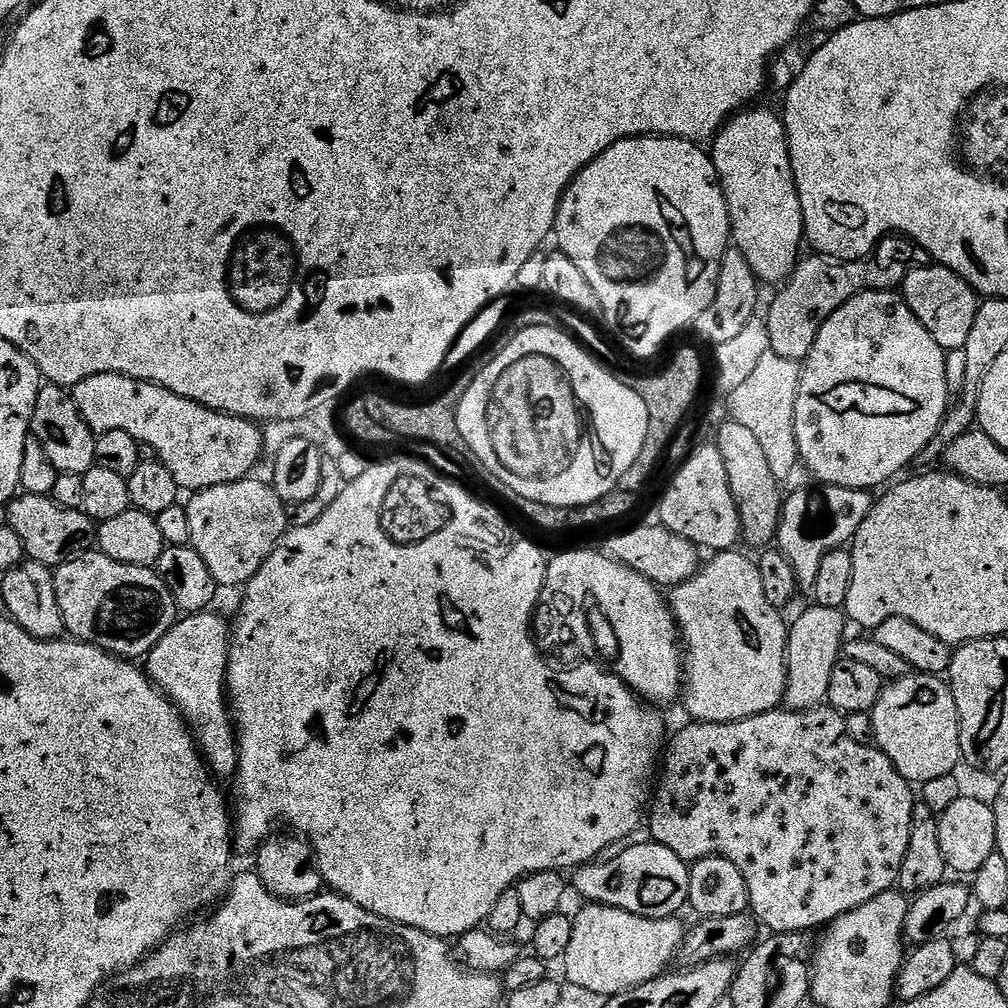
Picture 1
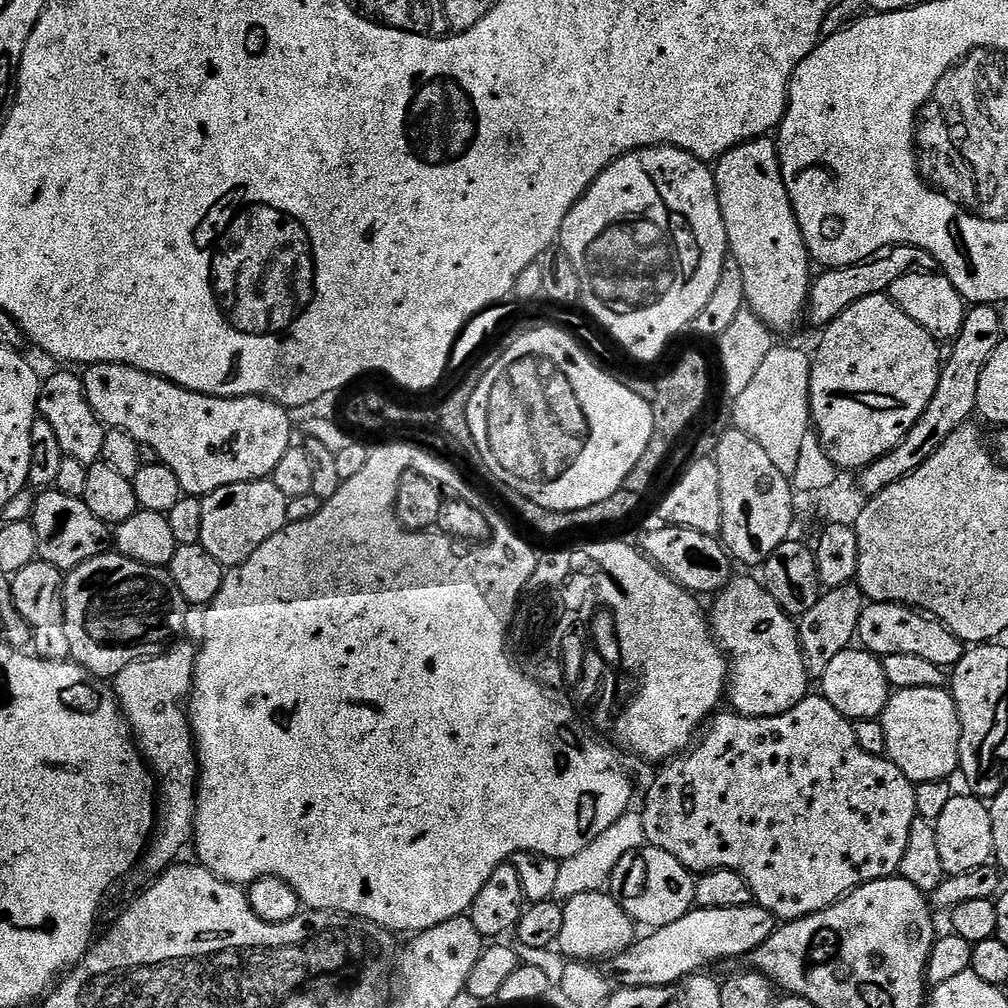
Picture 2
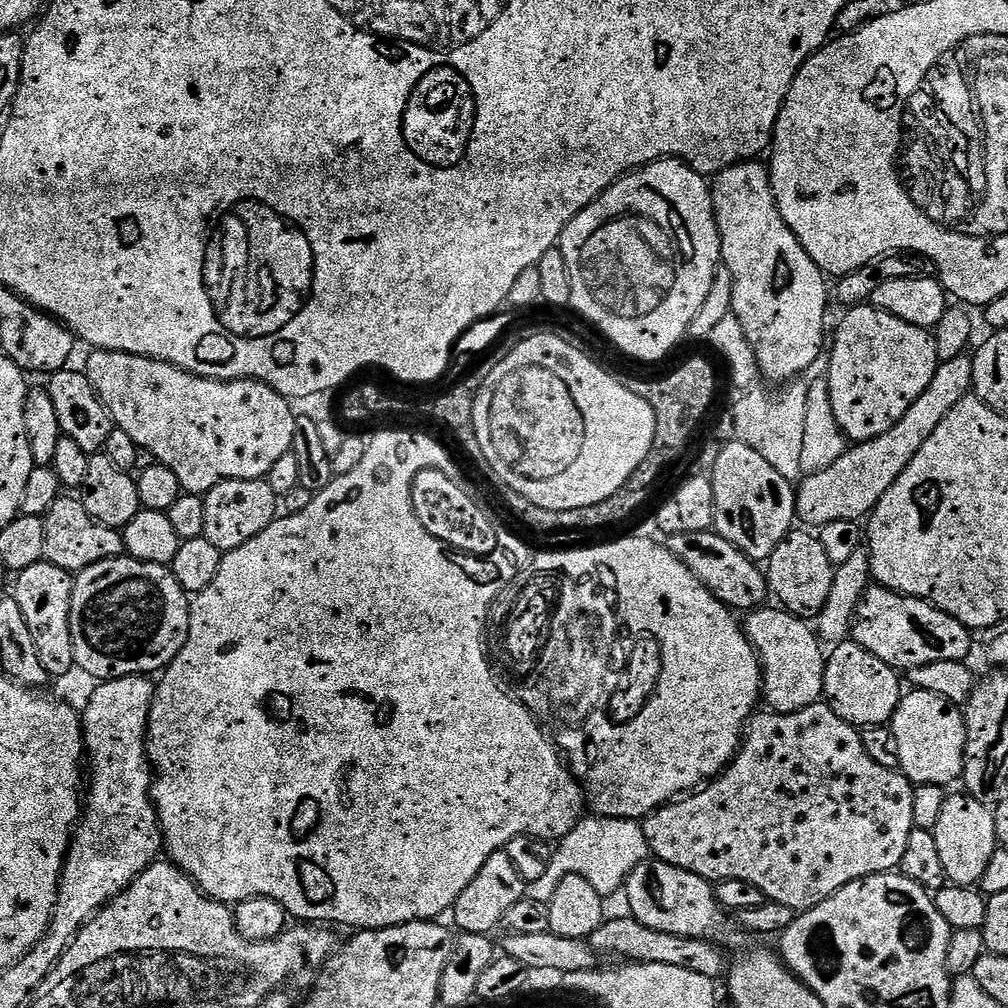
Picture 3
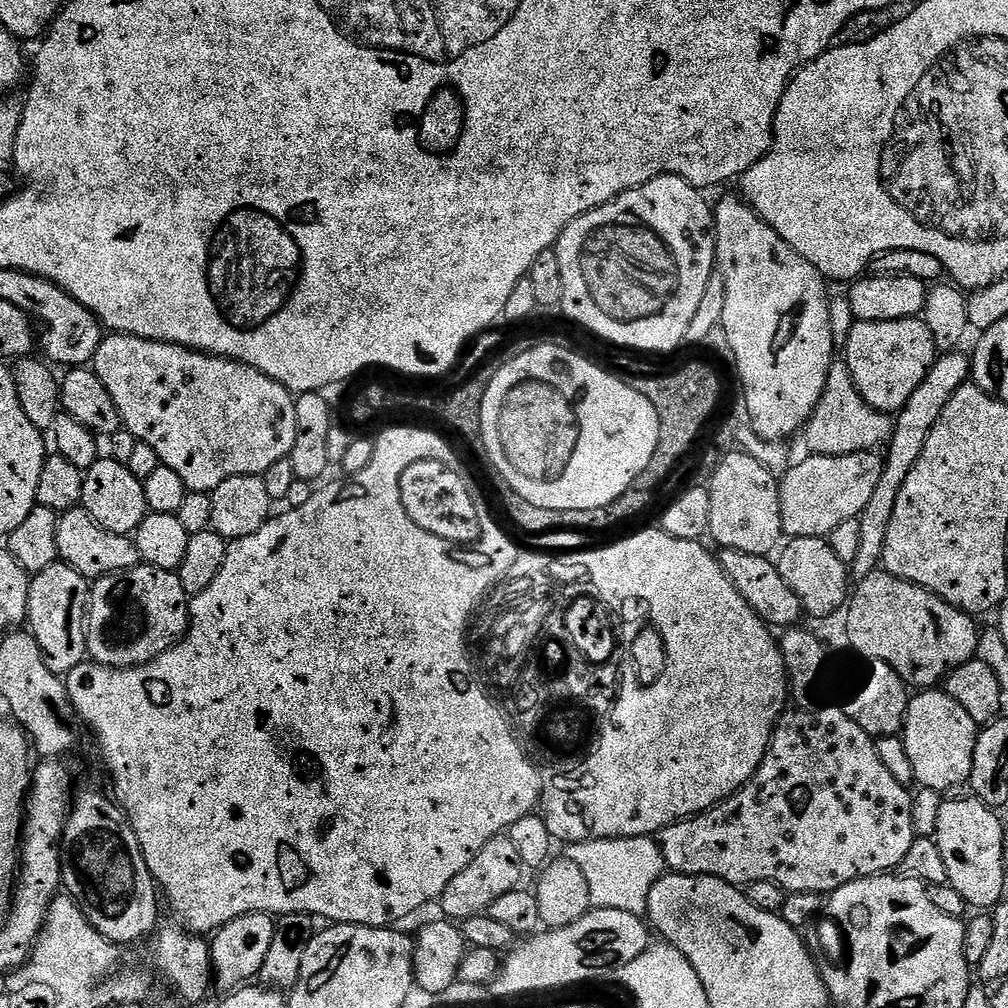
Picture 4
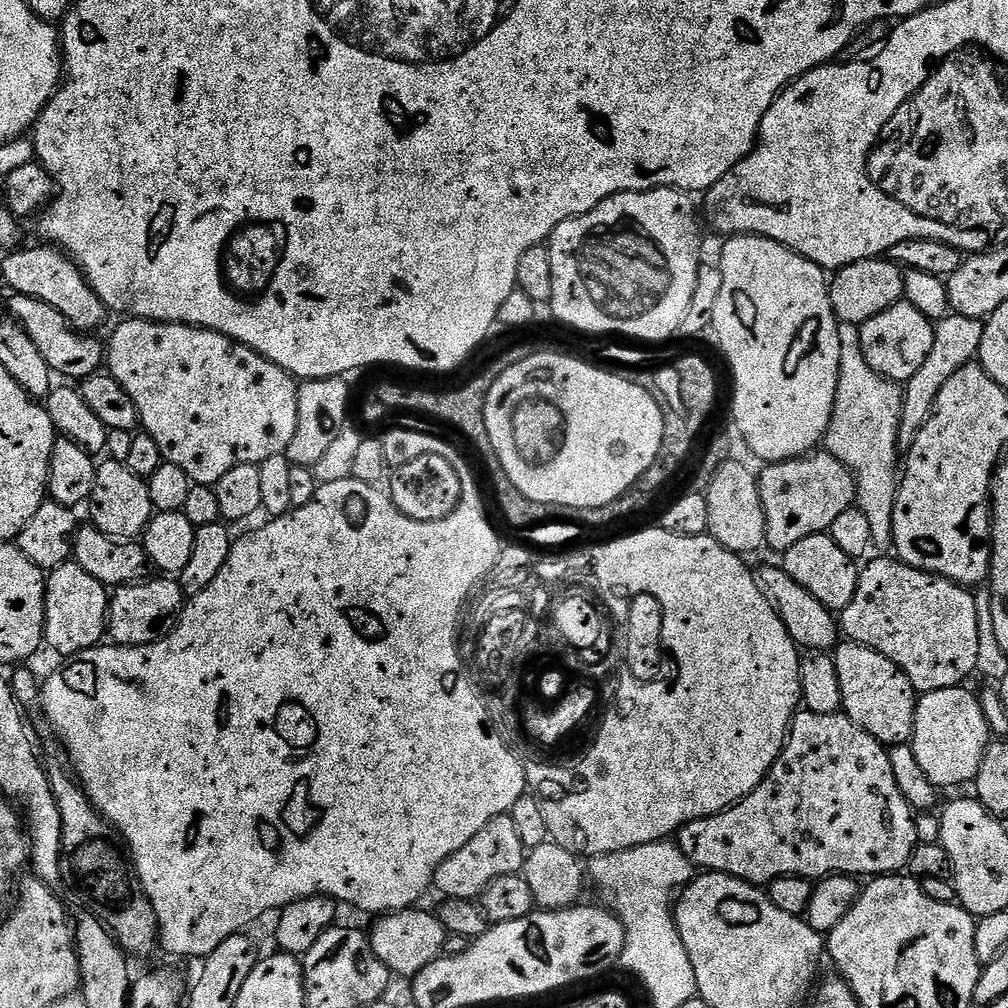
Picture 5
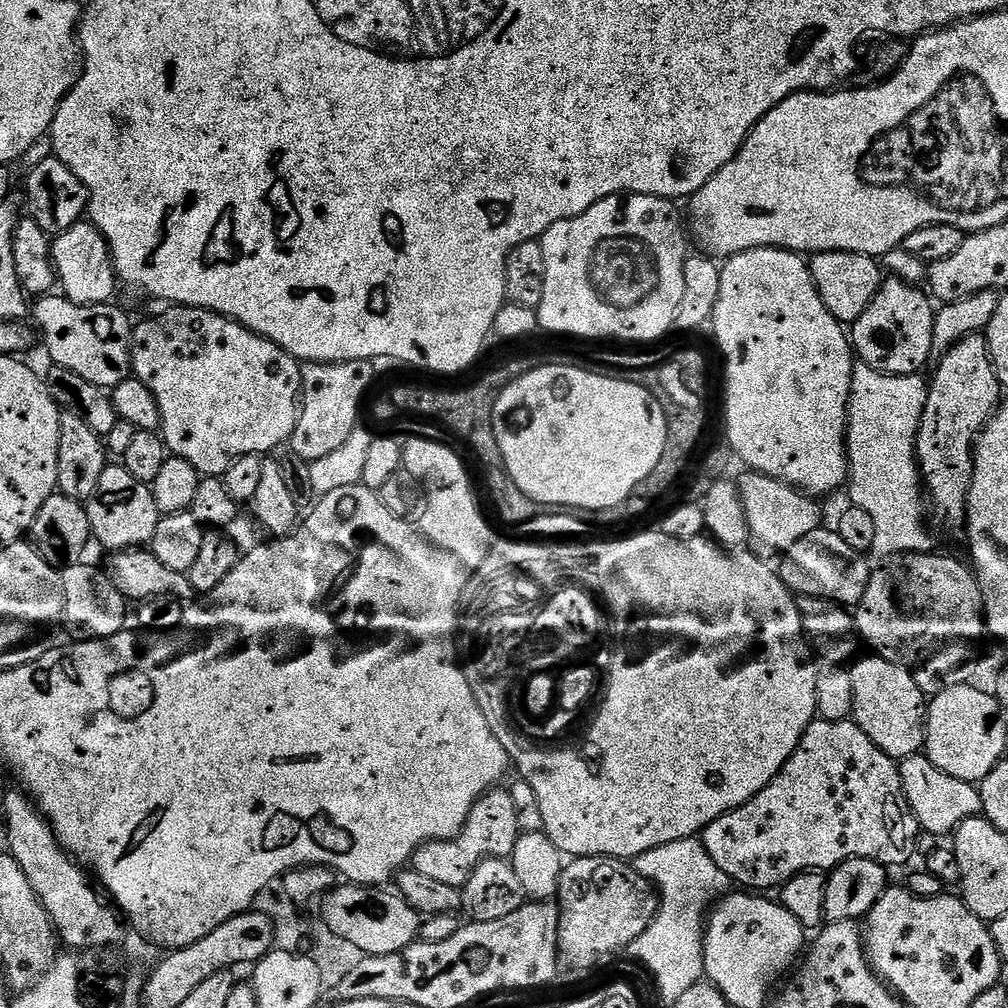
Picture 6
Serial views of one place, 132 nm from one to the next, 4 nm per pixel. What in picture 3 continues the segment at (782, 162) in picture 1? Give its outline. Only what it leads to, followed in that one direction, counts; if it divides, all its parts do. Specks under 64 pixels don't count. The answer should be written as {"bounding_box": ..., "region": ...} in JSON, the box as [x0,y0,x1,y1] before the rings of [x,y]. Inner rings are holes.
{"bounding_box":[710,160,829,381],"region":[[[745,160],[743,164],[735,164],[718,173],[710,187],[716,225],[720,231],[720,259],[730,270],[730,278],[734,278],[732,314],[737,316],[752,344],[759,375],[764,380],[795,381],[800,376],[799,372],[806,371],[819,358],[820,351],[821,356],[825,351],[824,319],[828,316],[829,281],[782,220],[774,198],[772,178],[765,165],[763,168],[756,160]]]}

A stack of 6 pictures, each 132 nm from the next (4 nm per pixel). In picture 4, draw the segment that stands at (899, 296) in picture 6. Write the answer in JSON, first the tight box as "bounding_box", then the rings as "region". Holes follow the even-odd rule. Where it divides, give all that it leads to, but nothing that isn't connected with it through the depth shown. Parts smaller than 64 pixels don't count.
{"bounding_box":[842,318,937,414],"region":[[[920,318],[894,322],[856,320],[848,335],[848,341],[842,346],[842,359],[848,365],[858,394],[862,394],[862,398],[870,406],[874,406],[874,410],[889,414],[899,414],[906,406],[906,402],[910,402],[910,394],[914,394],[914,390],[922,386],[922,378],[926,378],[926,374],[934,366],[937,358],[935,340],[923,319]]]}

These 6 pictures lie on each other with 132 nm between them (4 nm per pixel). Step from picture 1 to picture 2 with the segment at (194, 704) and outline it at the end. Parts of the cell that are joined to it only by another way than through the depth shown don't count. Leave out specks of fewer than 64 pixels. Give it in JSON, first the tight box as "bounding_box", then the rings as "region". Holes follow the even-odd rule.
{"bounding_box":[114,643,200,878],"region":[[[184,643],[173,644],[159,656],[130,662],[130,666],[126,666],[126,670],[114,678],[114,691],[116,699],[120,701],[120,711],[138,741],[141,756],[159,777],[158,819],[154,839],[142,857],[142,869],[148,878],[159,876],[177,863],[181,859],[180,851],[193,843],[196,831],[200,761],[196,755],[196,738],[192,735],[190,712],[185,705],[192,695],[198,648],[195,643]]]}

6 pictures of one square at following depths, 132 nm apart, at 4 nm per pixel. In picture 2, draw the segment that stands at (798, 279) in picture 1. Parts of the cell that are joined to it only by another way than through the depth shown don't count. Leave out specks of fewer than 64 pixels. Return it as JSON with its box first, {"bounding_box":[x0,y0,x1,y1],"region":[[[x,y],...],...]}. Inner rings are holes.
{"bounding_box":[806,244,936,330],"region":[[[898,244],[891,248],[883,248],[861,264],[851,264],[845,268],[830,268],[813,279],[808,290],[808,306],[806,320],[809,320],[817,330],[823,330],[835,322],[840,315],[854,302],[862,298],[870,298],[887,293],[890,285],[898,282],[908,272],[936,272],[936,260],[921,248],[909,244]]]}

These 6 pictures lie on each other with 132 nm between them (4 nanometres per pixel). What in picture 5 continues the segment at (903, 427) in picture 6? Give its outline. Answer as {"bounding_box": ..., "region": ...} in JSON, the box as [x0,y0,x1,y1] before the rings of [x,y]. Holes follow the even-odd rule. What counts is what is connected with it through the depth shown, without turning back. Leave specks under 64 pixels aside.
{"bounding_box":[822,324,904,548],"region":[[[841,324],[838,330],[838,342],[842,342],[842,362],[838,374],[838,394],[834,398],[834,410],[830,418],[828,432],[822,441],[823,447],[838,462],[847,466],[854,477],[854,504],[866,514],[870,522],[872,544],[877,548],[888,548],[892,543],[892,515],[896,505],[898,491],[898,464],[896,455],[902,452],[900,447],[900,419],[902,418],[902,404],[904,389],[897,381],[887,380],[878,374],[866,362],[860,345],[860,325]]]}

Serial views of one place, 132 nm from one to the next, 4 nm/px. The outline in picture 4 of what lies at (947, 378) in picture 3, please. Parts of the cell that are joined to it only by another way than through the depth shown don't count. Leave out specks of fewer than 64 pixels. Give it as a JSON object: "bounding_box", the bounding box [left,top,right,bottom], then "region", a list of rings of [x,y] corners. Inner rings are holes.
{"bounding_box":[779,451,884,538],"region":[[[879,451],[855,452],[845,456],[805,455],[805,460],[798,459],[783,476],[779,477],[780,505],[782,506],[782,526],[789,537],[823,536],[827,538],[836,526],[847,519],[857,519],[862,510],[866,510],[870,497],[878,482],[882,482],[884,456]]]}

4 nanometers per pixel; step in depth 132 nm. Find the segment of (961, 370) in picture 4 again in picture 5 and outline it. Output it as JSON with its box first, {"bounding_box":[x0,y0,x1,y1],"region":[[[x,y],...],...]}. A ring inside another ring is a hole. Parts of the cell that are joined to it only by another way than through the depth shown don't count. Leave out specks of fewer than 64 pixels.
{"bounding_box":[900,314,985,450],"region":[[[948,314],[945,318],[935,321],[934,346],[930,346],[930,354],[926,362],[922,362],[922,370],[914,374],[904,385],[904,402],[900,419],[900,447],[906,450],[914,442],[914,438],[926,426],[930,414],[934,410],[934,402],[938,398],[938,390],[954,378],[954,374],[979,357],[982,346],[982,334],[985,321],[975,320],[966,316]]]}

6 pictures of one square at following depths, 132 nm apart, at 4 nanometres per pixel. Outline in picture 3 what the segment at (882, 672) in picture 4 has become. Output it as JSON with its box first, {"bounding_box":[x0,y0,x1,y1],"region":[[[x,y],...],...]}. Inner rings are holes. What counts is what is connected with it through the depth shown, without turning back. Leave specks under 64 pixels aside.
{"bounding_box":[824,638,902,730],"region":[[[849,638],[833,647],[824,661],[824,695],[828,707],[848,724],[861,730],[879,724],[887,725],[902,699],[902,676],[882,658],[874,658],[855,639]]]}

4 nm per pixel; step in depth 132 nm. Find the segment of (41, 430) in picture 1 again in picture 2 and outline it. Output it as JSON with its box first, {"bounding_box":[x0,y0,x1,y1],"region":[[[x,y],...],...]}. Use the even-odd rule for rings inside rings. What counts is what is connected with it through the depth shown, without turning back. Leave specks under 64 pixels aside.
{"bounding_box":[39,371,106,464],"region":[[[75,371],[56,372],[53,376],[45,375],[40,385],[39,415],[50,427],[58,438],[58,446],[62,446],[65,456],[74,458],[83,464],[94,464],[100,460],[102,442],[106,431],[105,424],[94,414],[90,402],[86,398],[84,381]]]}

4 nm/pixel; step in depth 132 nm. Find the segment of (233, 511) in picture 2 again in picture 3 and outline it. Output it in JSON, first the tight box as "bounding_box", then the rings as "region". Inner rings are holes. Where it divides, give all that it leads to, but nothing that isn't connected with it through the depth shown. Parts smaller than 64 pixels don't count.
{"bounding_box":[203,479,278,554],"region":[[[267,479],[227,480],[203,493],[206,506],[206,530],[204,535],[223,554],[250,542],[278,516],[278,498],[270,490]]]}

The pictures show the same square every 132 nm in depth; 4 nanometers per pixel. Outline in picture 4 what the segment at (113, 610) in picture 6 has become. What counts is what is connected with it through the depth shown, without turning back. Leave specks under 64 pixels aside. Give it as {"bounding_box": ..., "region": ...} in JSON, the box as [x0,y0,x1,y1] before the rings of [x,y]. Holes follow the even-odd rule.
{"bounding_box":[27,562,90,677],"region":[[[59,562],[35,573],[28,585],[27,627],[44,655],[46,666],[56,676],[67,677],[74,666],[85,663],[88,656],[86,621],[90,599],[89,577],[78,574],[70,566]]]}

